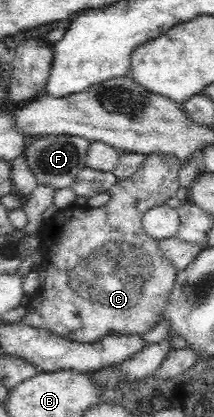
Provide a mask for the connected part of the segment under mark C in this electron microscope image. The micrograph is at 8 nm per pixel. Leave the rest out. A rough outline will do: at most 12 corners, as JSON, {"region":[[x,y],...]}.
{"region":[[152,152],[100,207],[58,210],[20,322],[143,335],[177,269],[143,214],[180,188]]}

